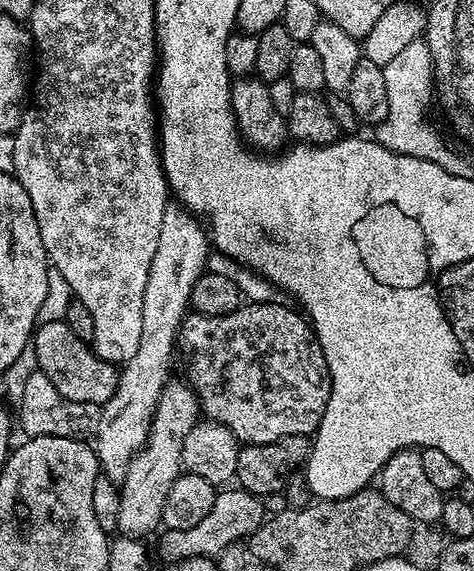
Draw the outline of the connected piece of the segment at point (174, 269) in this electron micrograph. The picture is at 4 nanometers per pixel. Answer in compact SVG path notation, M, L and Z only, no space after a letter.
M167 205L164 209L164 221L160 221L160 241L156 244L156 254L152 256L152 267L148 269L148 285L144 287L144 318L140 328L140 349L136 349L132 361L128 361L121 368L116 393L112 393L107 403L101 404L100 429L96 436L98 466L105 478L119 485L125 482L128 469L139 451L150 441L150 426L156 413L156 405L160 401L162 390L172 379L170 366L174 363L174 355L176 359L178 330L182 328L182 320L188 314L192 285L196 285L198 278L206 271L207 254L207 228L185 207Z

